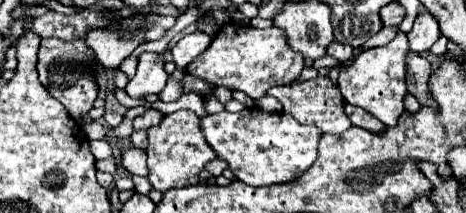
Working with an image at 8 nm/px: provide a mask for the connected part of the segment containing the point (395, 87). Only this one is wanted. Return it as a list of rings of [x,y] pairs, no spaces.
[[[398,31],[396,37],[384,45],[384,47],[374,47],[358,55],[352,63],[352,67],[344,69],[338,77],[338,87],[342,91],[342,97],[366,109],[370,115],[380,119],[384,125],[392,127],[398,123],[398,117],[404,111],[404,95],[406,95],[406,63],[404,57],[408,53],[408,39],[406,33]]]

